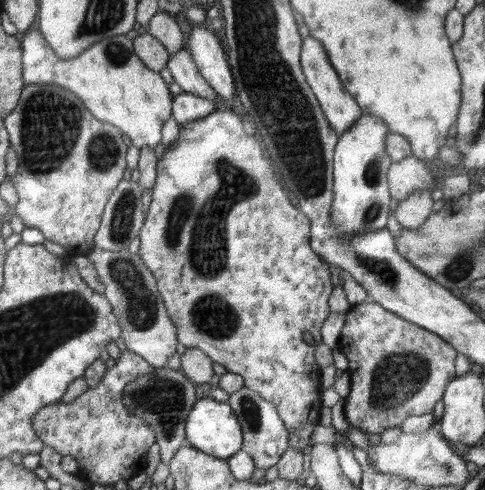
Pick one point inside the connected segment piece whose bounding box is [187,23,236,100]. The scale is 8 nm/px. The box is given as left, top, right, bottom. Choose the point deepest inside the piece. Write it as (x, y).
(209, 56)

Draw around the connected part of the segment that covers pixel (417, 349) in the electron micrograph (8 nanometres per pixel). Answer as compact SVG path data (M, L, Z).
M372 300L356 304L346 313L339 338L341 342L338 343L338 348L348 359L347 370L351 378L350 394L342 405L348 424L358 426L365 434L374 433L381 436L386 428L402 426L407 416L438 412L446 384L456 374L454 360L457 352L451 344L434 335L434 332L404 320Z

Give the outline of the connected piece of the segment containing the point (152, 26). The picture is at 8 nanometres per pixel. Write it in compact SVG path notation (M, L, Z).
M159 9L148 25L148 34L160 41L169 52L169 56L184 49L184 34L180 30L176 16Z

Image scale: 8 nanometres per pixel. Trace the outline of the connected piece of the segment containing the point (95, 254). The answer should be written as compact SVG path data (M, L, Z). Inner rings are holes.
M96 246L90 248L87 257L94 264L100 283L106 287L103 296L110 304L114 316L118 318L117 322L121 329L121 338L124 344L126 344L126 348L142 356L153 368L160 368L167 365L168 359L176 352L176 328L163 304L160 292L157 288L157 281L147 266L143 264L142 257L140 257L139 253L132 253L128 250L123 252L107 251Z

